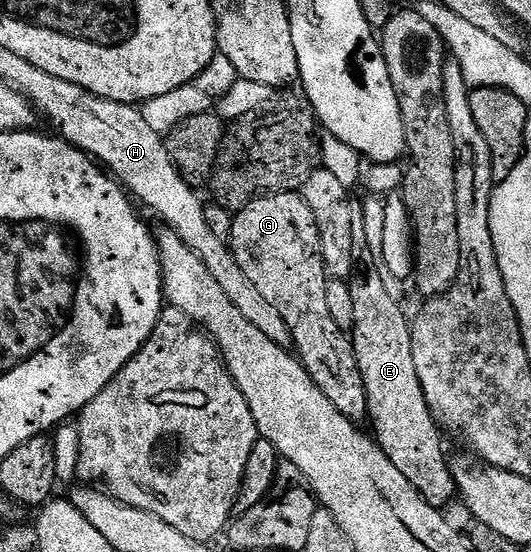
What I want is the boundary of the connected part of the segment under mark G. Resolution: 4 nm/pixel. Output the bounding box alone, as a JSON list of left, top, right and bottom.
[227,192,369,422]

